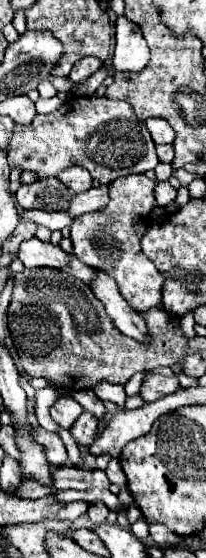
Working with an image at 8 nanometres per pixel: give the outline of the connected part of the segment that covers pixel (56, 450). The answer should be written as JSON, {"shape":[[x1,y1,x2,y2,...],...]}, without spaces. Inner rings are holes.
{"shape":[[35,426,35,434,33,436,37,438,37,442,41,442,41,446,45,446,47,456,49,456,49,464,53,466,53,470,57,470,57,468,67,464,67,460,69,460,67,458,67,450,65,450,65,444,61,442,59,434,47,432,41,426]]}

